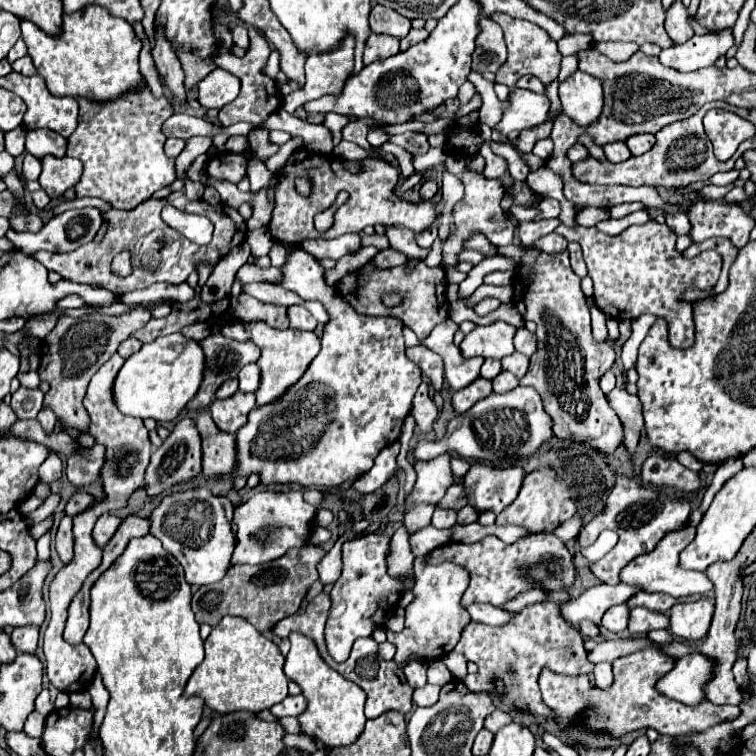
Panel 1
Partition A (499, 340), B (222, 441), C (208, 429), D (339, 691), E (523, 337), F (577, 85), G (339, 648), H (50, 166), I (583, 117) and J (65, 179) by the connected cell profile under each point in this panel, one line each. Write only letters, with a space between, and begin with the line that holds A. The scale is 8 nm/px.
A
B C
D
E
F I
G
H J

